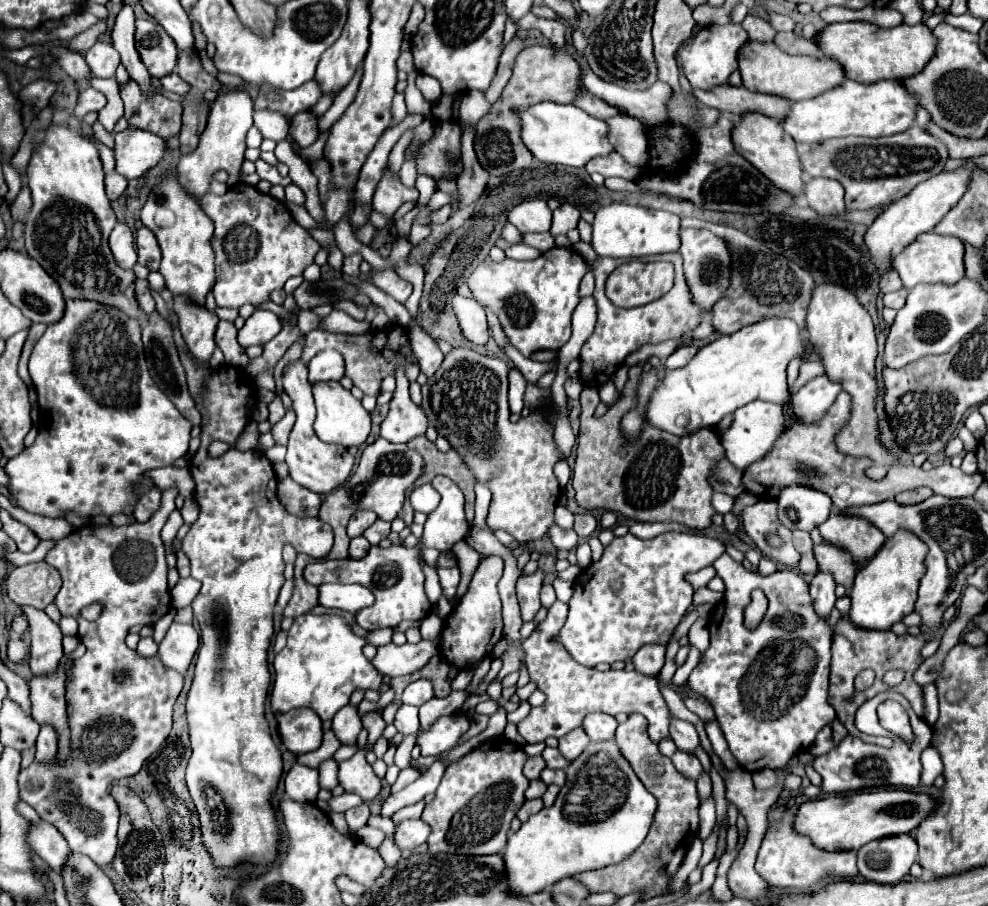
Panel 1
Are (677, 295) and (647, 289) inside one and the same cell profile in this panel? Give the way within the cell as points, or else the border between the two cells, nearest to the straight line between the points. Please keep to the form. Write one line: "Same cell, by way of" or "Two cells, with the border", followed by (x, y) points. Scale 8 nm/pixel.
Two cells, with the border (609, 298), (615, 306), (630, 309), (645, 306), (666, 294), (674, 283), (675, 270), (673, 264), (666, 261), (650, 262), (647, 260)

